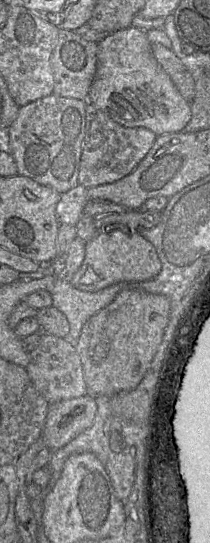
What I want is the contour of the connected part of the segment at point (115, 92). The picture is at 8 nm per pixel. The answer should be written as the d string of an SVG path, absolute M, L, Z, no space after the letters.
M132 25L99 42L97 69L87 102L123 127L143 127L157 136L182 132L191 119L190 104L155 59L151 45L146 32Z

